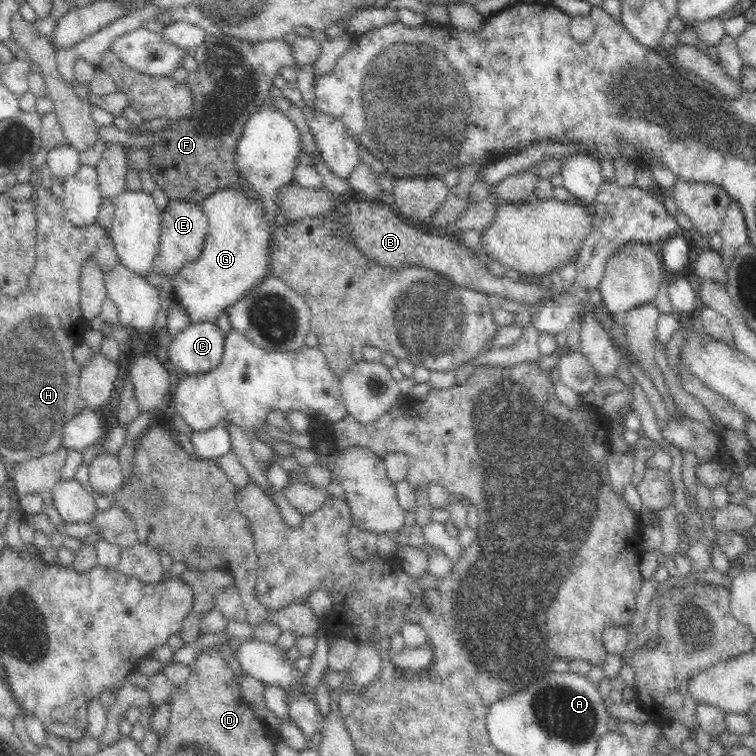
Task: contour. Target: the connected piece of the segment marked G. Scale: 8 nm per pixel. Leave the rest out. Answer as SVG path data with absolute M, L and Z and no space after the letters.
M242 187L238 190L224 188L216 190L202 202L202 208L206 213L208 221L208 232L204 246L200 249L200 256L190 264L184 265L176 274L169 278L173 300L180 305L190 323L204 321L216 321L222 310L240 302L250 290L258 286L267 276L270 275L268 256L268 239L270 230L264 219L265 209L258 206L256 201L247 199L244 196Z

